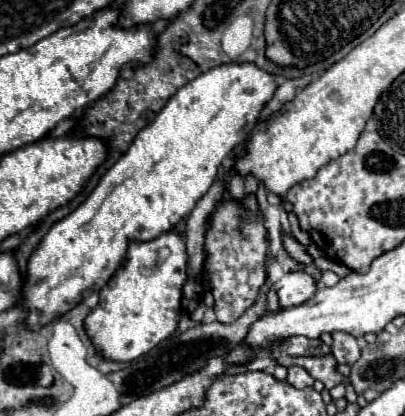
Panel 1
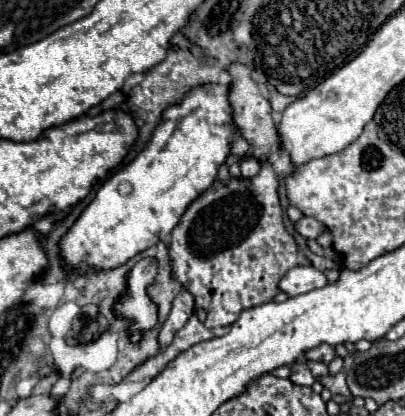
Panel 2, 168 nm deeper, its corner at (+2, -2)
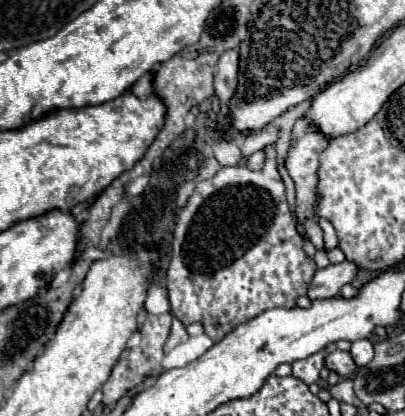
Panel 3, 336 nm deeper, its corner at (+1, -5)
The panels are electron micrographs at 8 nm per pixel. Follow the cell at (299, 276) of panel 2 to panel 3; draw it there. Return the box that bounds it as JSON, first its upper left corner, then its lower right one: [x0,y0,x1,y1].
[307,261,359,301]

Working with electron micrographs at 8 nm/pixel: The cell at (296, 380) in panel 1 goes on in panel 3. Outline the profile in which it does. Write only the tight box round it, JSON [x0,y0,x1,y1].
[293,349,327,385]

